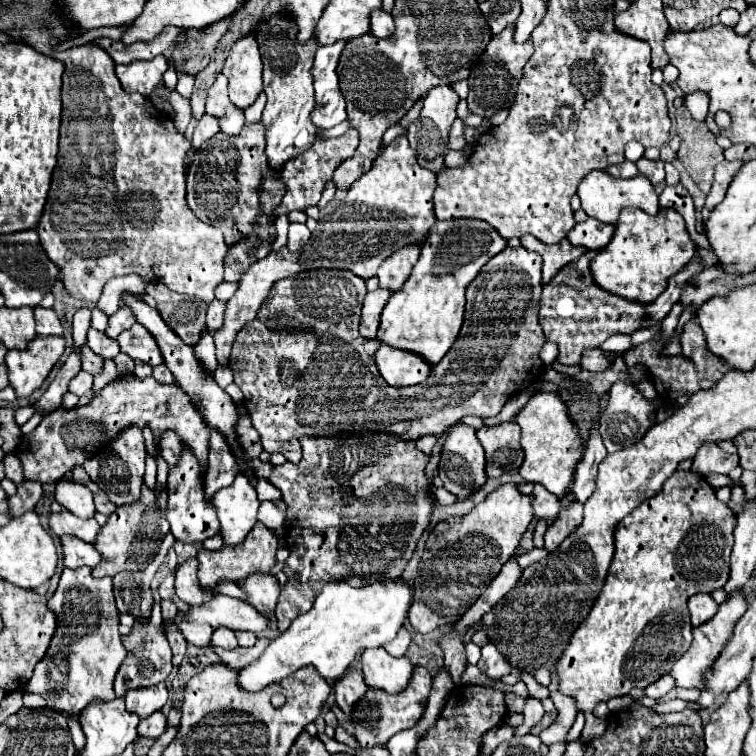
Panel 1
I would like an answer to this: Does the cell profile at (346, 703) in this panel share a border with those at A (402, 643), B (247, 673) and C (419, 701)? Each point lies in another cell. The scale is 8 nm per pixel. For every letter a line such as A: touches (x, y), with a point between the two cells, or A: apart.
A: apart
B: touches (341, 677)
C: touches (358, 702)

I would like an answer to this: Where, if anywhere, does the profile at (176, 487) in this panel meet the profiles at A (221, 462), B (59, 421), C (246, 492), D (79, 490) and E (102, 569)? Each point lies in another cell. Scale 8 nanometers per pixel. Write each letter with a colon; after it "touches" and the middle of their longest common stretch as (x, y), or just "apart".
A: touches (204, 490)
B: touches (194, 456)
C: touches (216, 514)
D: apart
E: touches (165, 510)

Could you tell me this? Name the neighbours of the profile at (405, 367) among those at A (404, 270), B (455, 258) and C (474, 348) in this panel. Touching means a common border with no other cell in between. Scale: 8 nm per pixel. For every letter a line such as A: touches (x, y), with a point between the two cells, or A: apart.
A: apart
B: touches (409, 352)
C: touches (393, 385)

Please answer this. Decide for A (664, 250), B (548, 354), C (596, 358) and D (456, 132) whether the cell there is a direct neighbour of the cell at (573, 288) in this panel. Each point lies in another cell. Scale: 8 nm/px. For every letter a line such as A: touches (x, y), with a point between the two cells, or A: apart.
A: touches (605, 289)
B: touches (557, 348)
C: touches (585, 351)
D: apart

